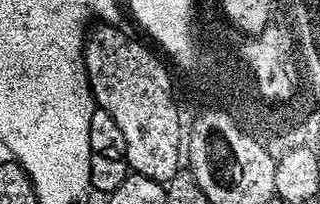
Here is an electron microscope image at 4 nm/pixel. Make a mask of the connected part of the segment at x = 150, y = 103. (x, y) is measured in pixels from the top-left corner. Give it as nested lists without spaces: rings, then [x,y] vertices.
[[[100,24],[97,25],[97,27],[98,28],[96,31],[93,29],[91,33],[87,35],[84,46],[84,66],[87,69],[87,76],[90,80],[92,95],[95,97],[97,107],[110,113],[110,116],[114,118],[115,124],[118,126],[118,128],[121,129],[122,136],[125,137],[126,141],[126,154],[129,169],[133,173],[146,176],[147,179],[154,180],[155,182],[161,184],[166,184],[170,181],[170,179],[180,172],[182,166],[182,145],[184,142],[184,126],[181,121],[181,116],[178,112],[178,100],[176,93],[174,94],[174,88],[172,86],[173,75],[171,74],[169,67],[166,64],[165,67],[163,62],[152,51],[148,50],[144,45],[140,44],[138,39],[131,38],[130,35],[123,34],[123,32],[120,30],[115,30],[117,27],[112,24]]]

